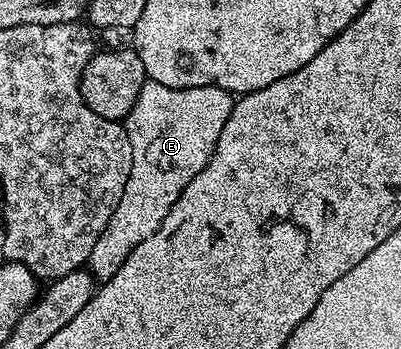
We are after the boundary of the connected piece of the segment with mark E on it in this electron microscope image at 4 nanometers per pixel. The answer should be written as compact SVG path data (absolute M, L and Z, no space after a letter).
M150 79L143 84L133 111L125 119L129 143L133 146L129 183L125 183L121 203L117 203L117 211L105 223L105 231L101 231L101 239L97 239L86 264L96 282L113 279L121 271L121 263L133 255L137 243L145 243L165 223L165 215L169 215L181 191L209 163L235 102L232 94L216 85L170 89Z

